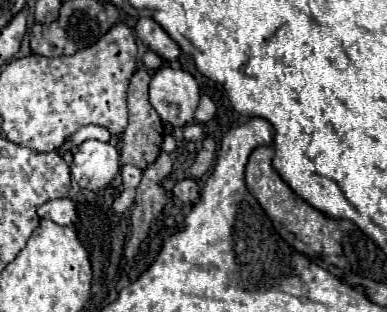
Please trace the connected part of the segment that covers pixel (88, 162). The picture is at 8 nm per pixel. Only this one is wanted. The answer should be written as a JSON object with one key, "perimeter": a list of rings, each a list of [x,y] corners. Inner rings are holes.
{"perimeter":[[[85,140],[73,154],[71,176],[85,190],[103,190],[119,172],[119,152],[109,142]]]}

